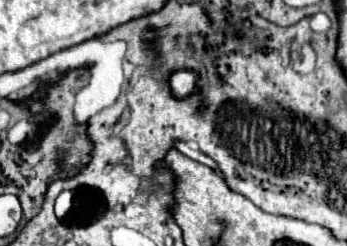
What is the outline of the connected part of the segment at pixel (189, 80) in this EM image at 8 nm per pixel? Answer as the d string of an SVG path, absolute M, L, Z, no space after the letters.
M176 71L170 77L170 87L172 87L176 97L184 99L184 97L198 91L196 89L196 79L198 79L198 73L194 73L194 71Z

